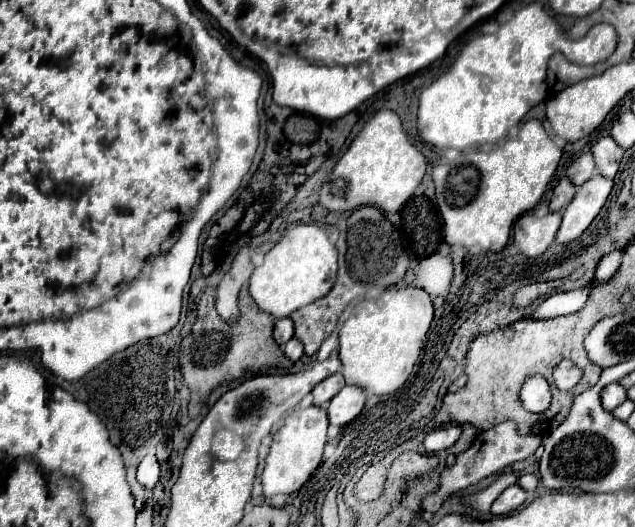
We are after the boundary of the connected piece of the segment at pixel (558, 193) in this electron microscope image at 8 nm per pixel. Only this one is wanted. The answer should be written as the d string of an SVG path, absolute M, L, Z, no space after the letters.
M563 177L553 189L553 197L551 197L551 205L549 205L551 211L565 209L569 205L569 201L573 199L573 195L575 195L575 185L567 177Z

